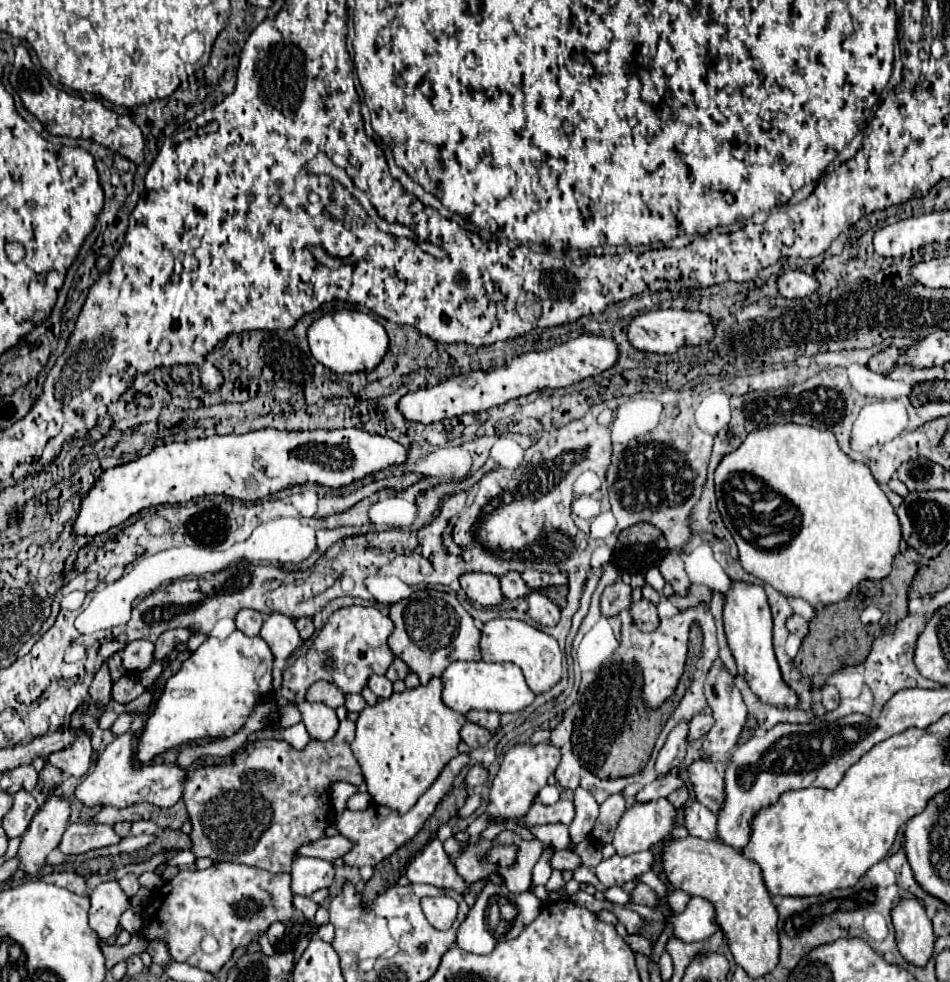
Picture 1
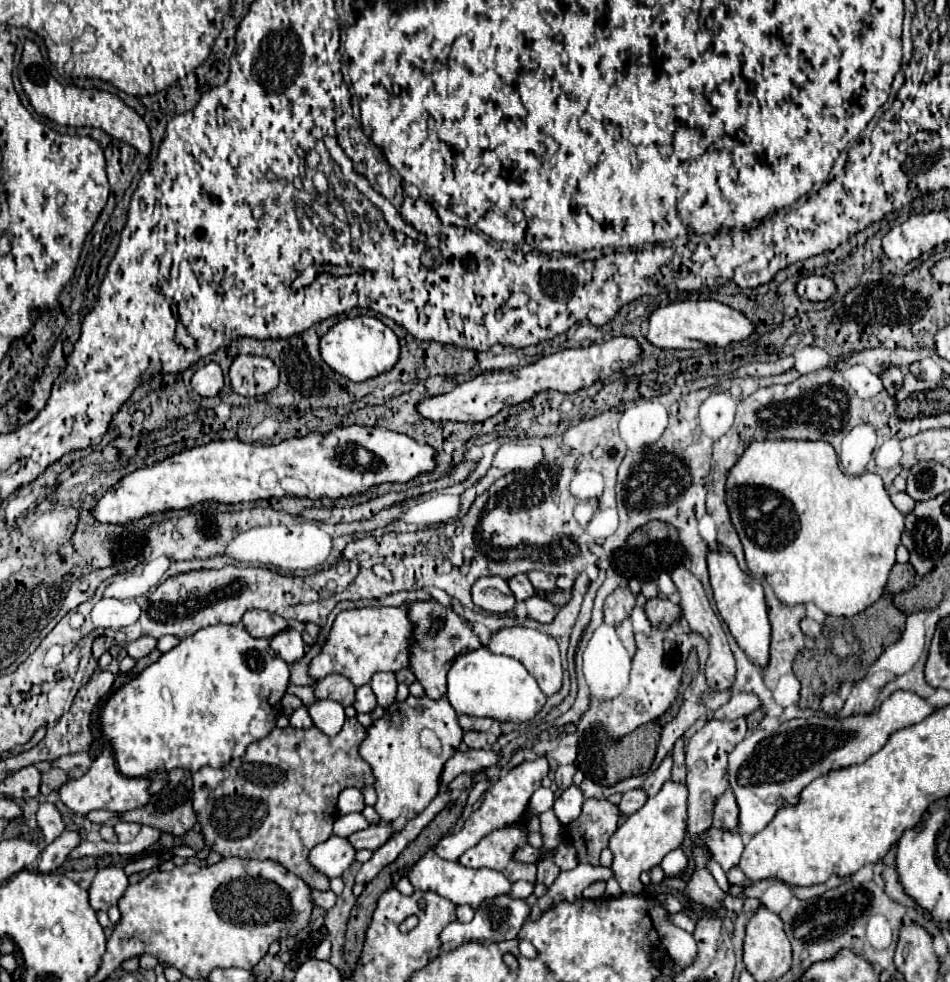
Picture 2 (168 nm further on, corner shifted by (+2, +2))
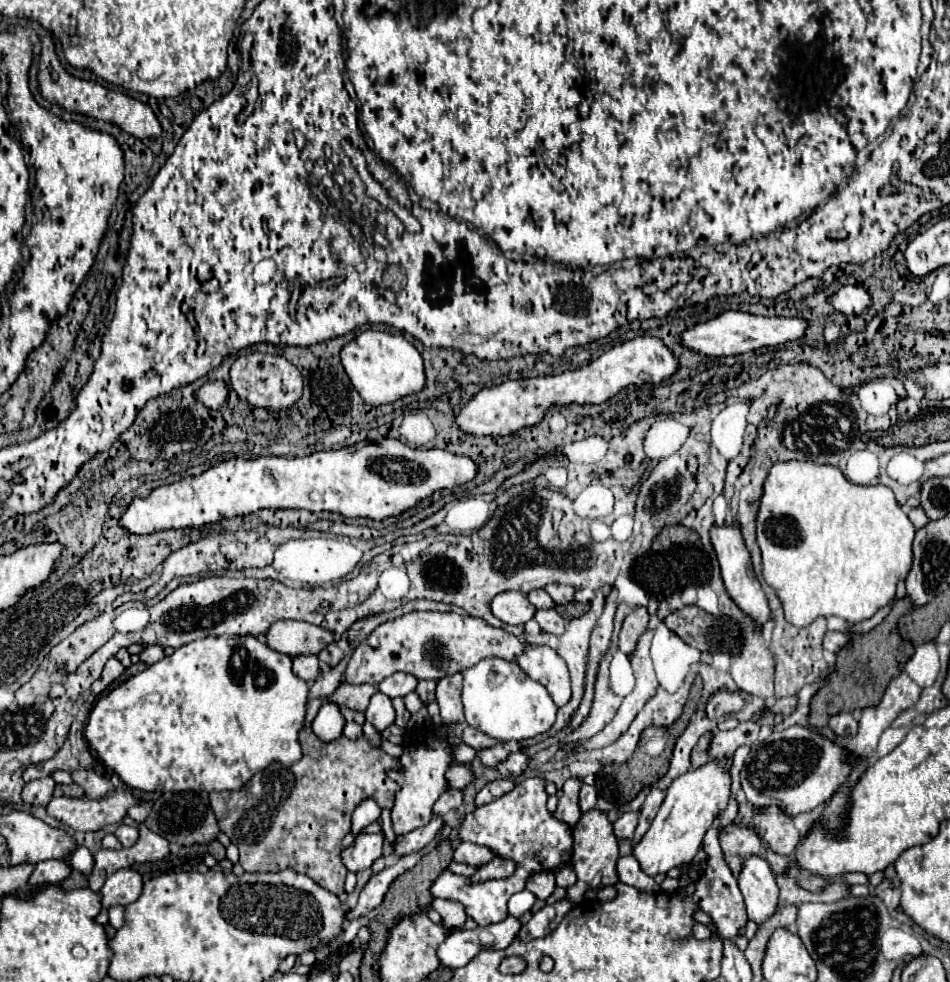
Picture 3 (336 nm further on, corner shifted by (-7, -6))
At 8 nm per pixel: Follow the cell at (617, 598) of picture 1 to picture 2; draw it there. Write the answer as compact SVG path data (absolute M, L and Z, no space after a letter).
M617 588L615 592L611 592L605 600L605 606L603 606L603 612L605 612L605 622L615 626L619 624L623 618L629 616L629 612L633 610L635 606L635 596L631 594L629 588Z

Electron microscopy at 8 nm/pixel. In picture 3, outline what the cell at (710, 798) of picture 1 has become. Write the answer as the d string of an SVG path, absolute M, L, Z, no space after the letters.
M728 824L720 834L720 846L724 852L724 860L732 874L740 872L740 864L744 864L744 856L754 856L762 850L760 838L750 828L740 828L736 824Z

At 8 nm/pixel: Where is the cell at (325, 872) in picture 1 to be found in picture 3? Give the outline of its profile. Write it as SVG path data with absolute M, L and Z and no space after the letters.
M360 834L354 844L346 850L342 850L342 860L344 866L352 872L360 872L364 868L370 868L376 858L382 856L382 844L384 844L384 834Z

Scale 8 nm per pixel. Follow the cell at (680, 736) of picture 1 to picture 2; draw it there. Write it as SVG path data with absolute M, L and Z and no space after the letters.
M667 754L663 758L663 762L659 764L659 768L655 772L647 774L647 780L643 784L643 790L647 792L647 796L655 796L661 790L661 786L671 778L671 768L673 768L673 758L671 758L671 754Z

